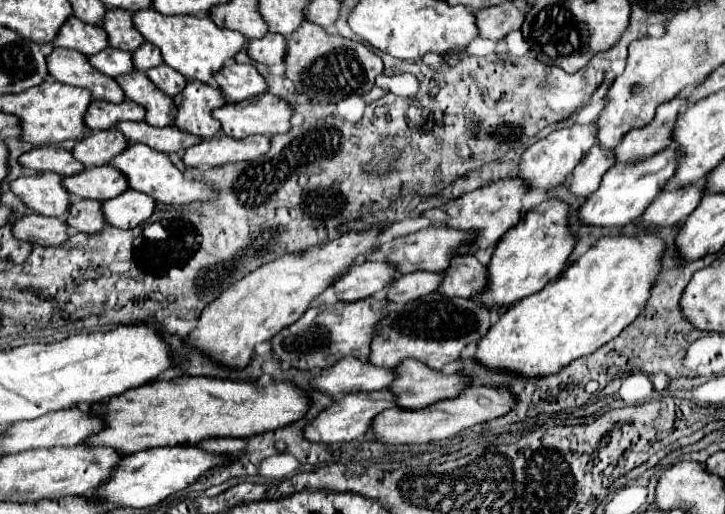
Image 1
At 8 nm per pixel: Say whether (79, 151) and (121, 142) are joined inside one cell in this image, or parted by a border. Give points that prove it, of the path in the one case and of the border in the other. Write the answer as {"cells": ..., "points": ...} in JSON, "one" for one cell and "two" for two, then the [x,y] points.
{"cells":"one","points":[[112,150]]}

